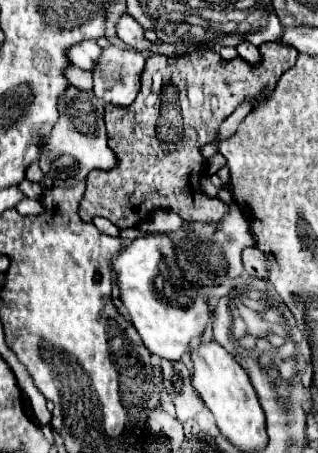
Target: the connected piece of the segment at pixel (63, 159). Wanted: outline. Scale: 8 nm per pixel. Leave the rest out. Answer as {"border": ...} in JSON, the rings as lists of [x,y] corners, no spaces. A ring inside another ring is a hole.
{"border":[[[72,87],[70,91],[66,91],[64,99],[60,99],[60,121],[52,129],[48,143],[44,143],[44,155],[40,155],[40,169],[54,181],[54,187],[58,187],[60,171],[60,189],[72,189],[80,181],[86,181],[90,171],[112,171],[114,167],[118,167],[118,159],[108,147],[104,101]]]}

